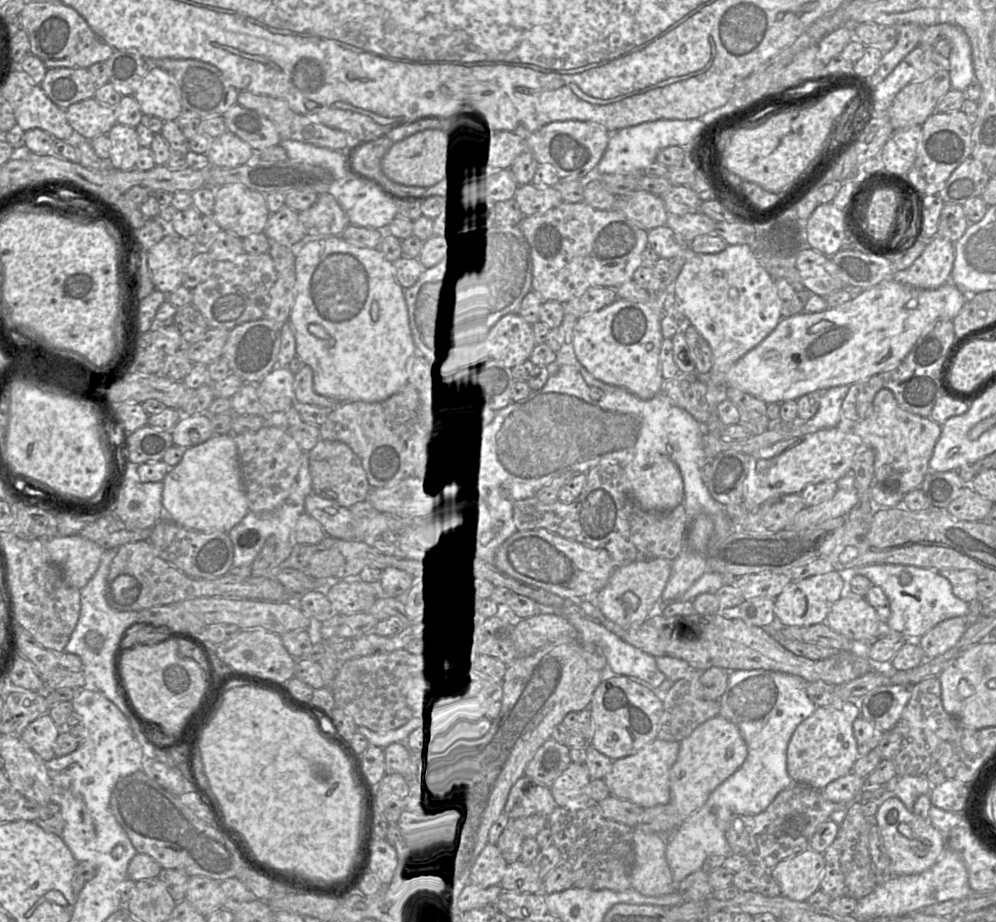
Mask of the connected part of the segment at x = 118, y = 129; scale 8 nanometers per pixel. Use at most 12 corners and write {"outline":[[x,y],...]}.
{"outline":[[115,124],[108,160],[132,170],[141,147],[136,129]]}

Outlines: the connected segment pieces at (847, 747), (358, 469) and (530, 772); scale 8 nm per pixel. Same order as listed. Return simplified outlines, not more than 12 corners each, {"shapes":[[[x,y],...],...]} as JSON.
{"shapes":[[[857,701],[817,707],[787,747],[794,782],[822,790],[884,732]],[[347,444],[309,451],[314,493],[351,507],[372,487]],[[550,739],[525,770],[551,787],[571,763],[570,748]]]}

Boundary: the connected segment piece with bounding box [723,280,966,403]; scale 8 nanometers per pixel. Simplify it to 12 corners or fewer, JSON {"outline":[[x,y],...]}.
{"outline":[[885,280],[782,318],[723,385],[766,403],[897,367],[966,296]]}

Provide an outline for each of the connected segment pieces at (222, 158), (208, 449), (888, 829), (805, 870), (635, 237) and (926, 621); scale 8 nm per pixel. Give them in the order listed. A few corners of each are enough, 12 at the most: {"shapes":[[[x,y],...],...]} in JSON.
{"shapes":[[[231,132],[213,138],[211,166],[235,168],[255,151]],[[234,436],[188,447],[162,481],[173,522],[228,532],[250,511]],[[886,799],[874,824],[891,875],[919,874],[947,848],[946,835]],[[811,849],[768,872],[781,896],[805,902],[820,889],[823,853]],[[562,202],[518,228],[532,291],[564,305],[632,281],[647,232]],[[895,564],[851,570],[882,589],[885,625],[918,640],[967,617],[935,570]]]}

